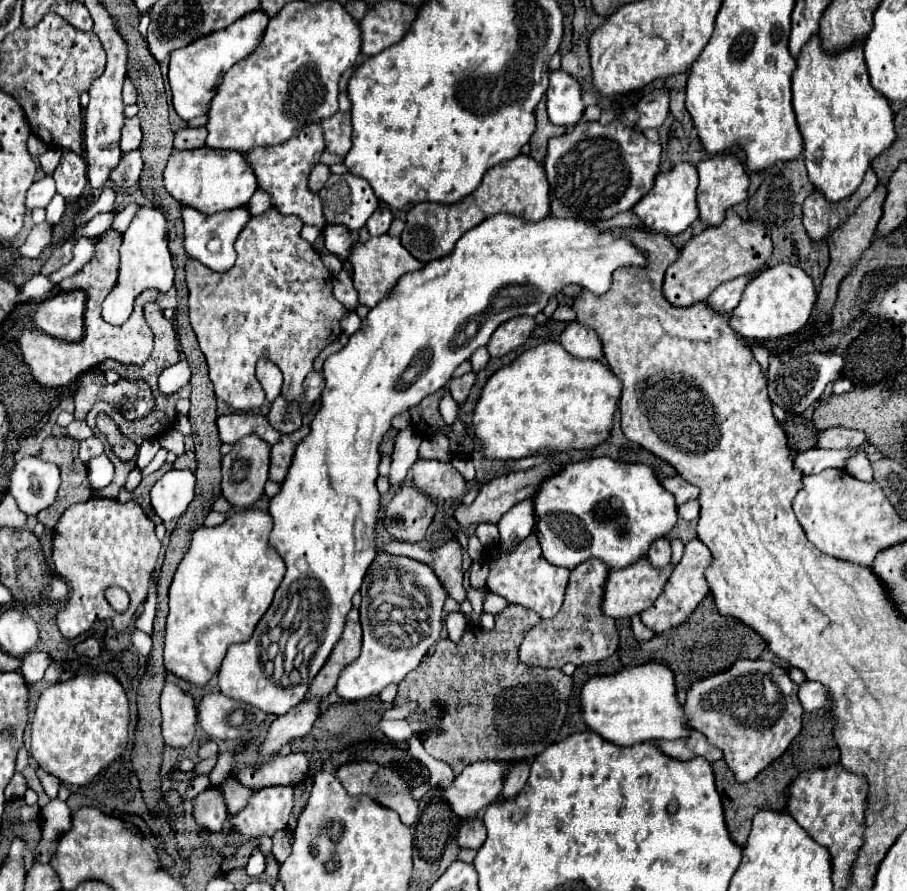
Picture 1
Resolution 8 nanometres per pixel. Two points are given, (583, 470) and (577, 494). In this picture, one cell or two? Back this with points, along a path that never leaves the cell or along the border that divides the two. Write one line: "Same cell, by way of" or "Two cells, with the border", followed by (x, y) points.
Same cell, by way of (581, 482)

